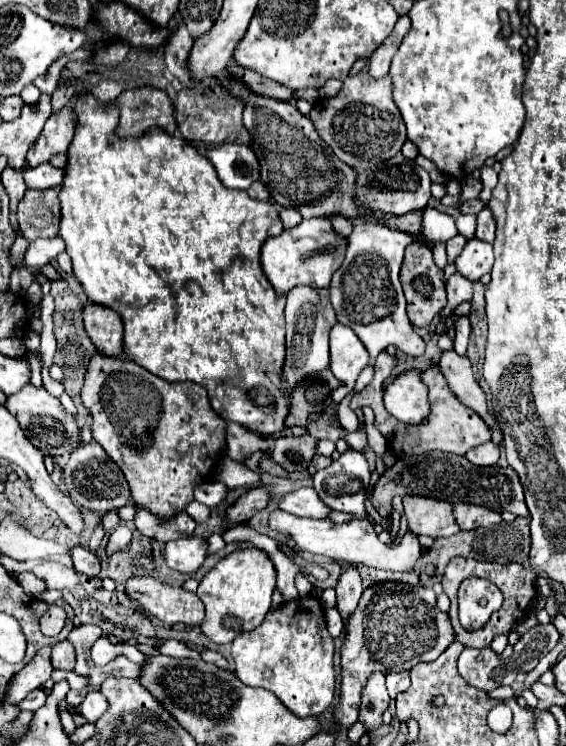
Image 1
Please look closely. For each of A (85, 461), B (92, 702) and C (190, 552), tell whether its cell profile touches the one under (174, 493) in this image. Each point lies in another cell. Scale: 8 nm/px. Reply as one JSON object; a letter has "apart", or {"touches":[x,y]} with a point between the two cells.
{"A":{"touches":[117,466]},"B":"apart","C":"apart"}

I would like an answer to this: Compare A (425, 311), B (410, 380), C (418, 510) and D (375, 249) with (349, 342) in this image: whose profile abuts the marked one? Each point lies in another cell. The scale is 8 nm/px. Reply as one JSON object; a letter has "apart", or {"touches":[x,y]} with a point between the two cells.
{"A":"apart","B":"apart","C":"apart","D":{"touches":[358,337]}}

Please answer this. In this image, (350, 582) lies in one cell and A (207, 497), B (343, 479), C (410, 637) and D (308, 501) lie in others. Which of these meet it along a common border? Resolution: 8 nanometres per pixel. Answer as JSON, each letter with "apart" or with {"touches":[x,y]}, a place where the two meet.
{"A":"apart","B":"apart","C":{"touches":[356,606]},"D":"apart"}

